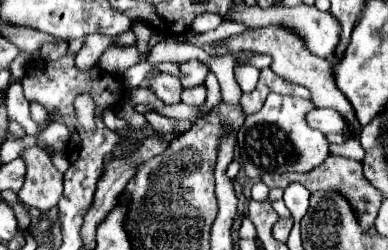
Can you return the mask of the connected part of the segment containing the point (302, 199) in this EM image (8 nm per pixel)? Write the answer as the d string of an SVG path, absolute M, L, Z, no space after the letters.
M290 184L284 190L284 204L294 206L294 220L300 220L308 210L310 192L302 184Z

